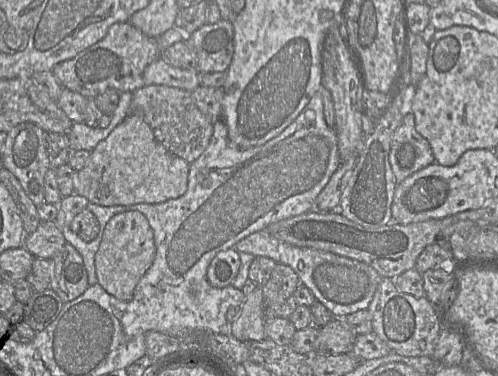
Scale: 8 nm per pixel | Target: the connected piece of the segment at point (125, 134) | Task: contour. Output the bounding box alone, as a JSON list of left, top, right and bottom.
[74,113,189,206]

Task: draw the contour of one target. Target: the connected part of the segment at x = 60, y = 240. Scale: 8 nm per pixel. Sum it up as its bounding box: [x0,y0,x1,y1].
[23,221,65,260]

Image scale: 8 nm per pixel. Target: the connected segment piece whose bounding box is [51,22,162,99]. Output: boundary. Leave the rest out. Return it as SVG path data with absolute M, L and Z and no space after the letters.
M130 22L113 24L106 36L80 52L74 58L56 64L51 70L62 88L78 92L88 99L95 99L108 89L134 92L143 87L146 67L161 57L157 39L149 37Z

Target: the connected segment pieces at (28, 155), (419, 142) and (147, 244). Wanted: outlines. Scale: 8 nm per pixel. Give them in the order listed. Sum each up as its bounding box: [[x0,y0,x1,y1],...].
[[2,122,50,206],[389,113,435,185],[95,211,155,301]]

